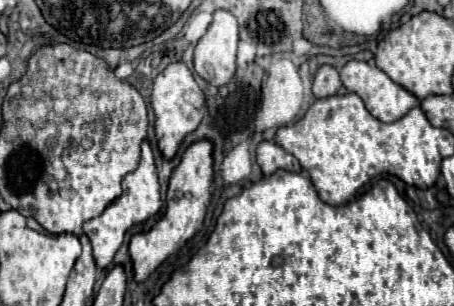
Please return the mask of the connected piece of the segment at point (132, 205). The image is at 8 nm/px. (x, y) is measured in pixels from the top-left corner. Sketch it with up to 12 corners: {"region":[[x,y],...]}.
{"region":[[149,142],[123,194],[85,222],[99,270],[111,266],[125,232],[161,208]]}

